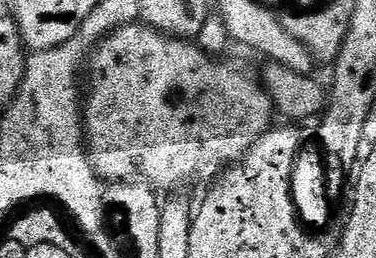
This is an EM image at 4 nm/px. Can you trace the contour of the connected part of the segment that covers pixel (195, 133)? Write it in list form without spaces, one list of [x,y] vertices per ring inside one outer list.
[[[131,24],[128,26],[119,26],[117,30],[112,34],[106,35],[105,38],[102,39],[101,42],[97,43],[96,49],[93,51],[92,57],[88,62],[88,74],[90,70],[90,94],[85,95],[84,98],[84,145],[90,155],[90,163],[94,166],[94,171],[97,172],[99,179],[105,180],[107,183],[113,184],[116,182],[125,182],[127,180],[133,179],[135,177],[134,174],[134,166],[139,170],[141,177],[145,179],[149,185],[157,188],[159,191],[168,190],[166,192],[178,192],[183,188],[181,186],[186,186],[189,182],[202,182],[206,178],[206,162],[226,162],[222,164],[233,164],[238,161],[238,159],[245,156],[245,154],[252,148],[252,144],[256,141],[260,135],[265,134],[267,130],[271,129],[272,121],[270,122],[270,114],[272,115],[272,103],[270,100],[269,94],[266,93],[263,83],[261,81],[258,82],[254,78],[249,78],[248,75],[245,74],[242,70],[237,70],[234,66],[221,66],[223,63],[221,61],[215,60],[210,57],[209,54],[206,53],[205,50],[202,49],[201,46],[195,44],[190,40],[183,40],[180,38],[171,38],[169,34],[162,34],[158,30],[154,30],[152,27],[145,24]]]

